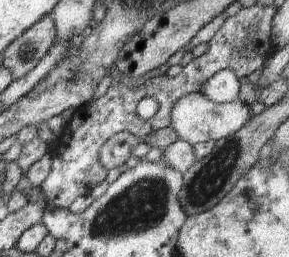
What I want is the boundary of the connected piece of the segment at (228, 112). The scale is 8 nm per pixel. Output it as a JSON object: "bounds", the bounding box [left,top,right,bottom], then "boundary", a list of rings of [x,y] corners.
{"bounds":[170,90,252,145],"boundary":[[[198,90],[182,96],[174,104],[174,108],[170,112],[170,126],[176,131],[180,139],[194,145],[206,141],[217,141],[238,132],[250,118],[252,118],[252,114],[250,114],[250,106],[246,102],[238,99],[229,103],[216,104],[216,102],[208,100]]]}

